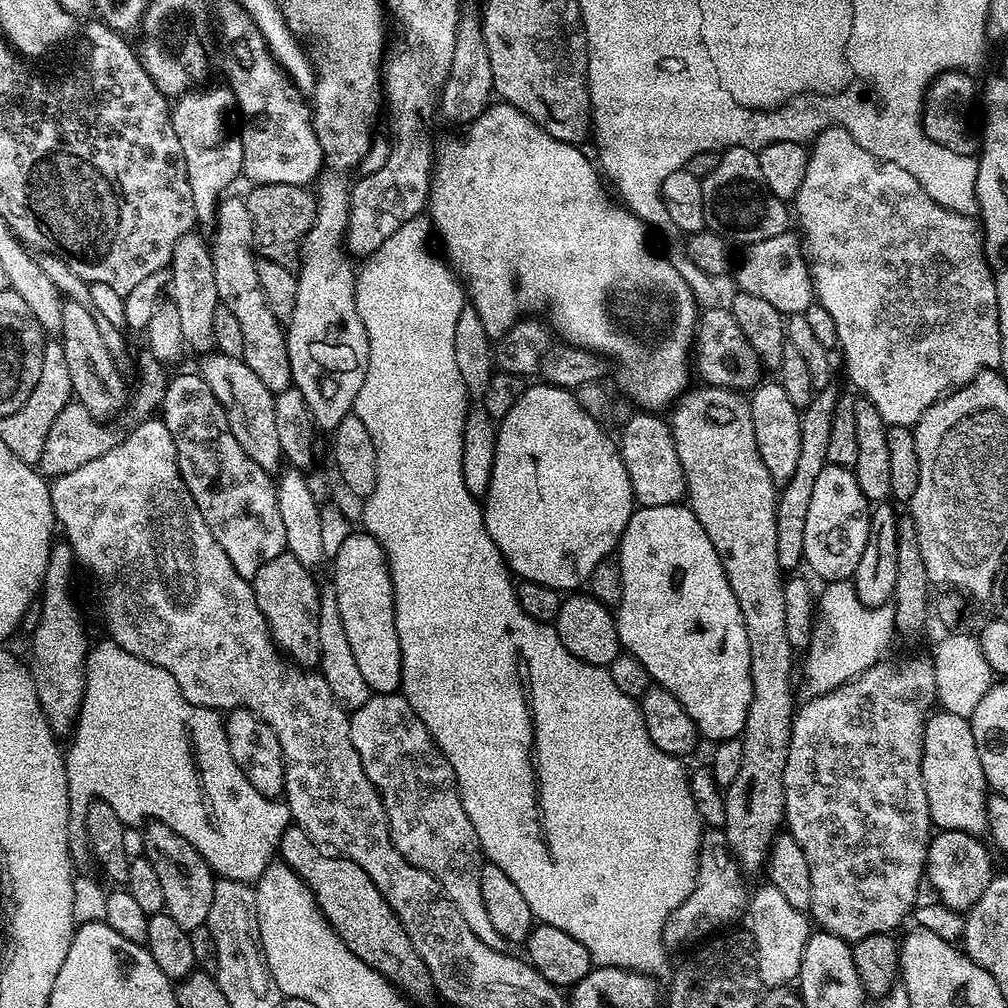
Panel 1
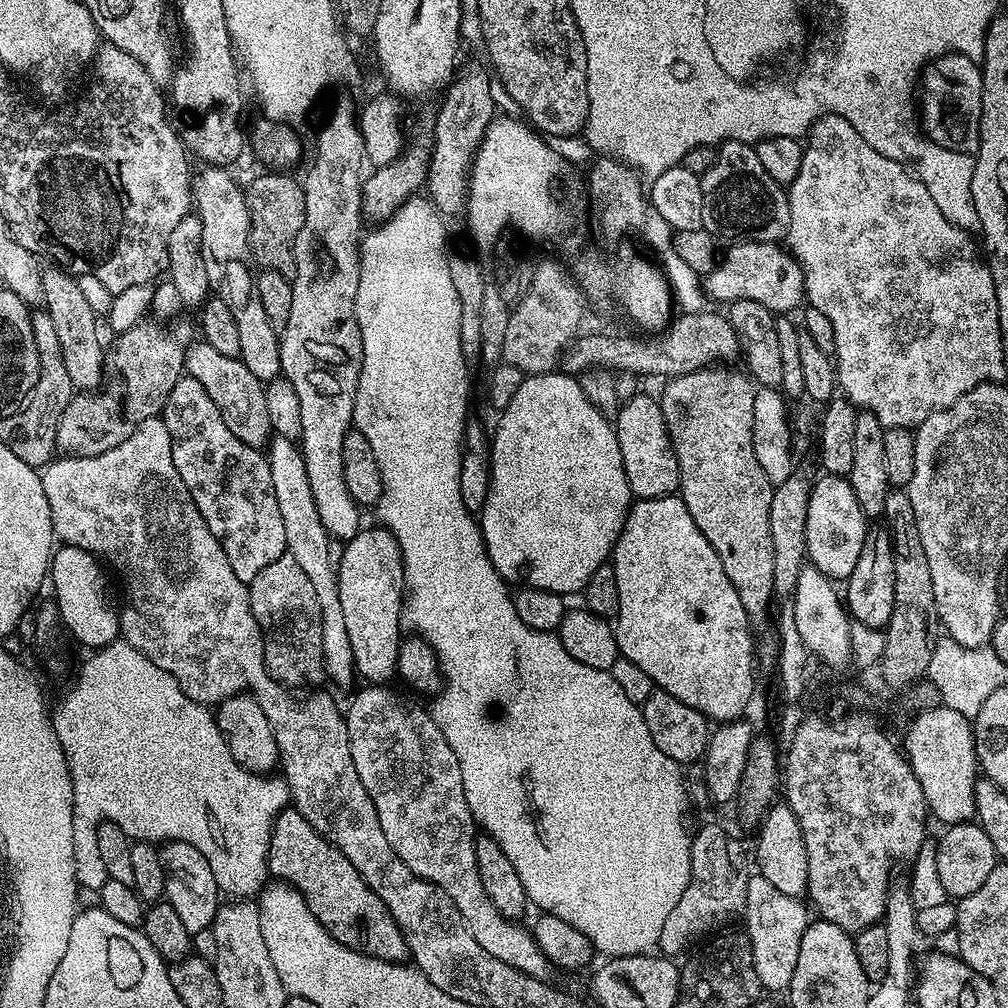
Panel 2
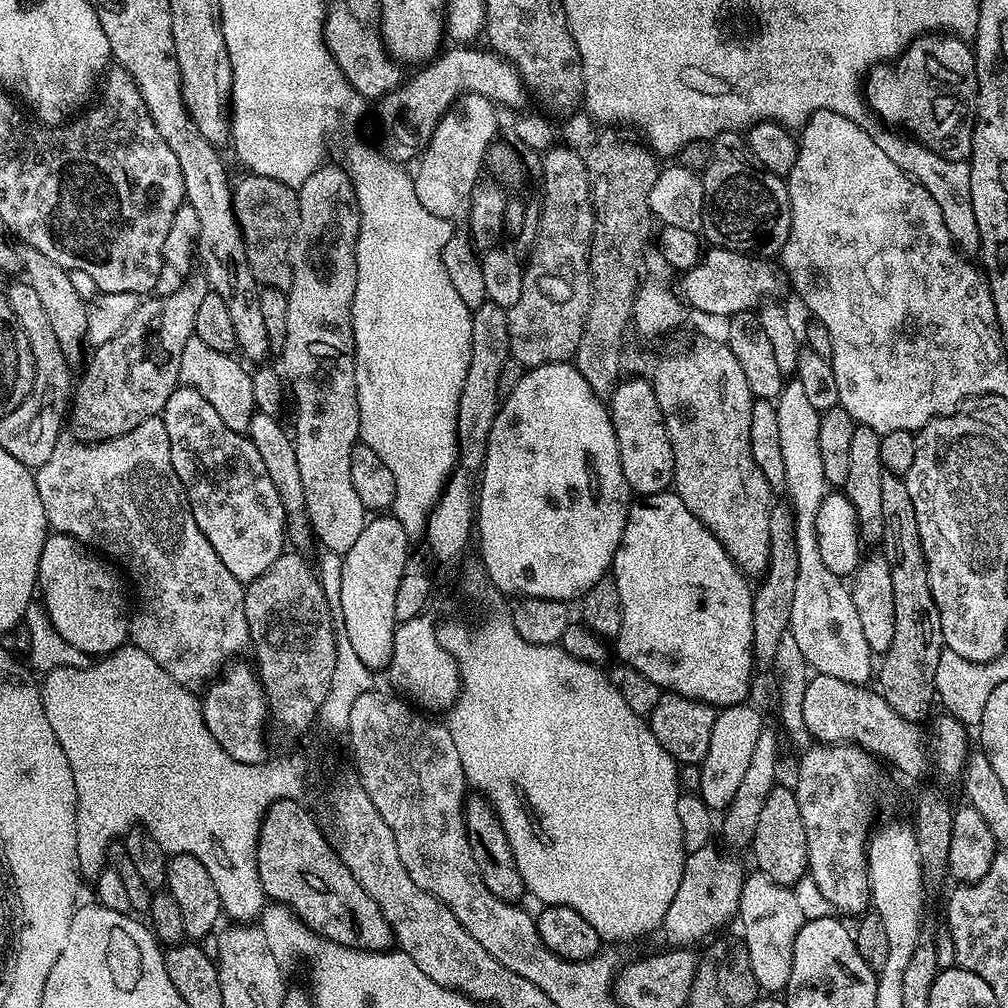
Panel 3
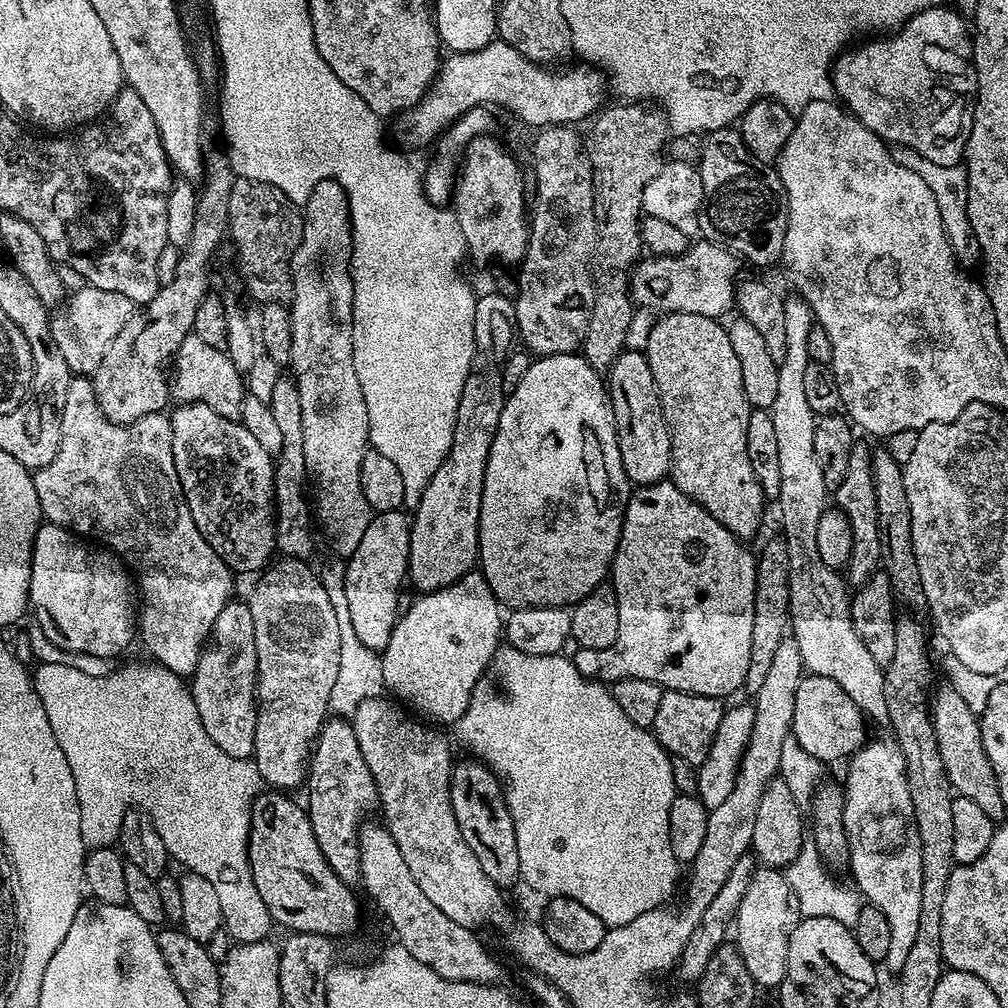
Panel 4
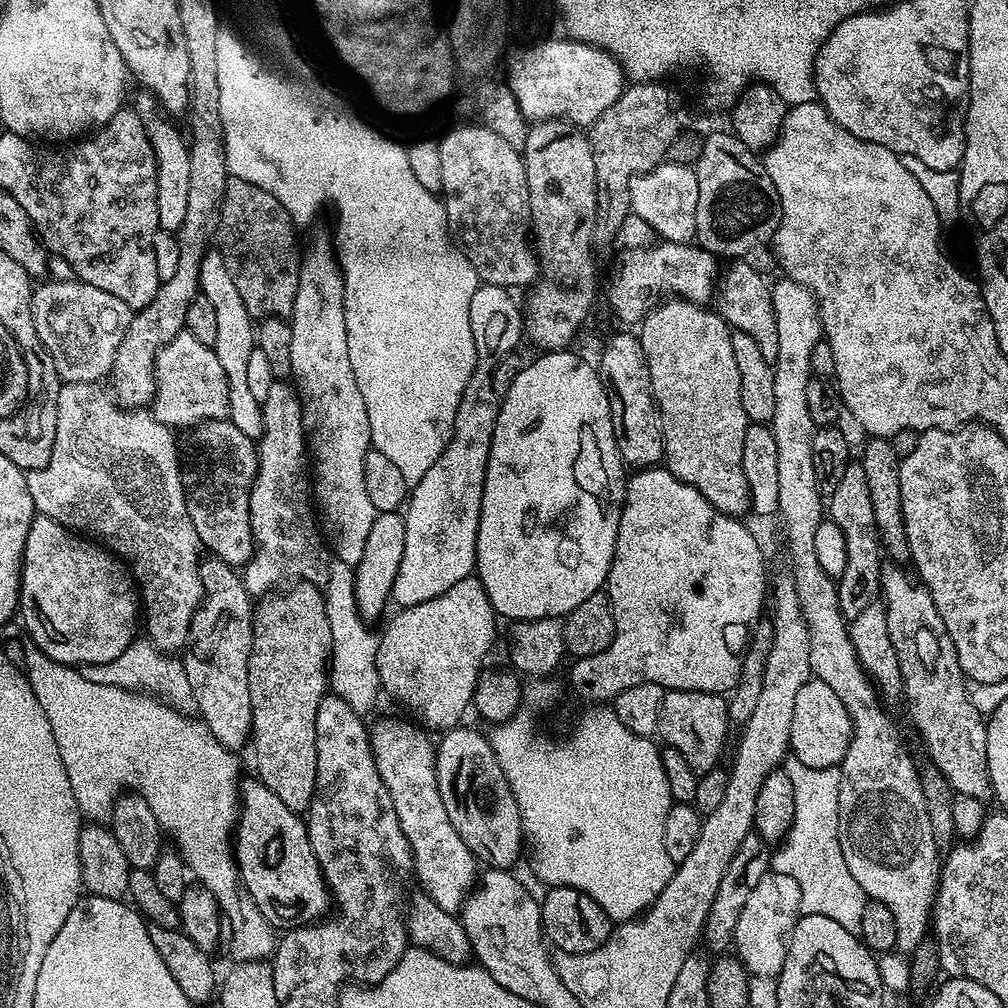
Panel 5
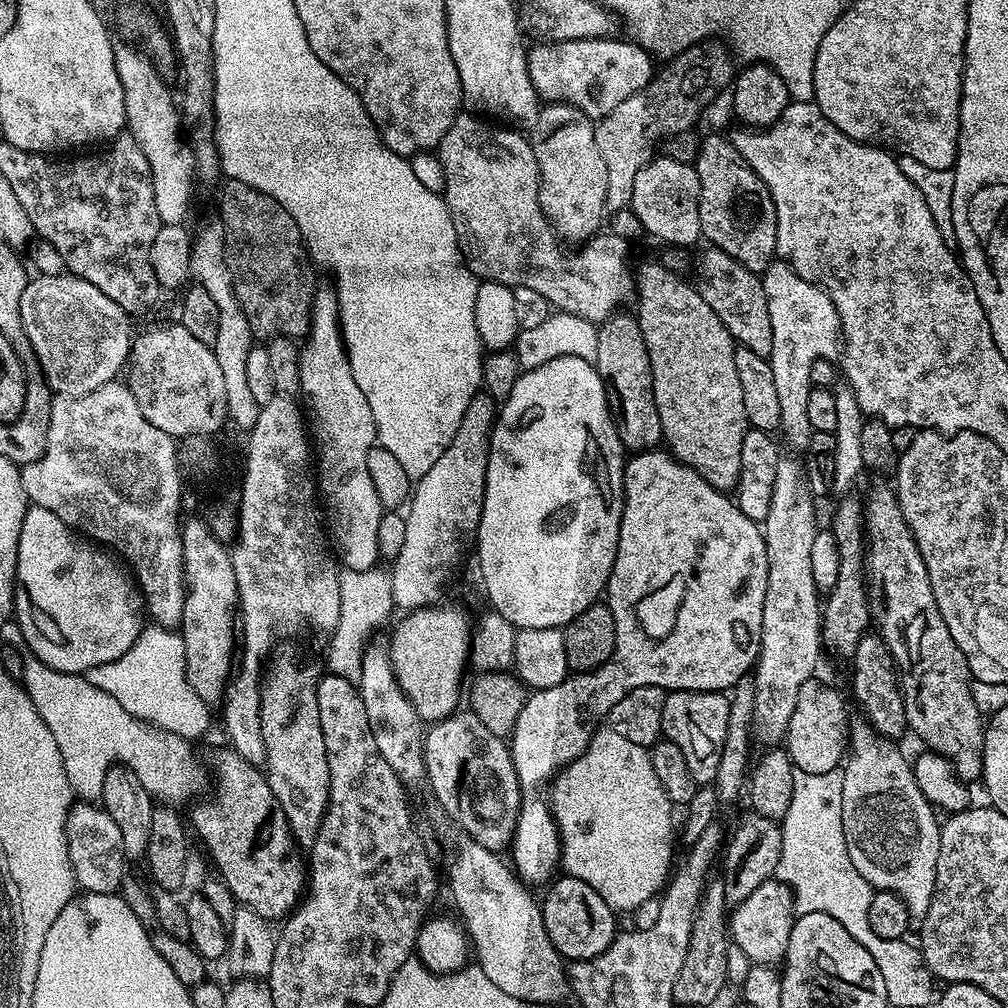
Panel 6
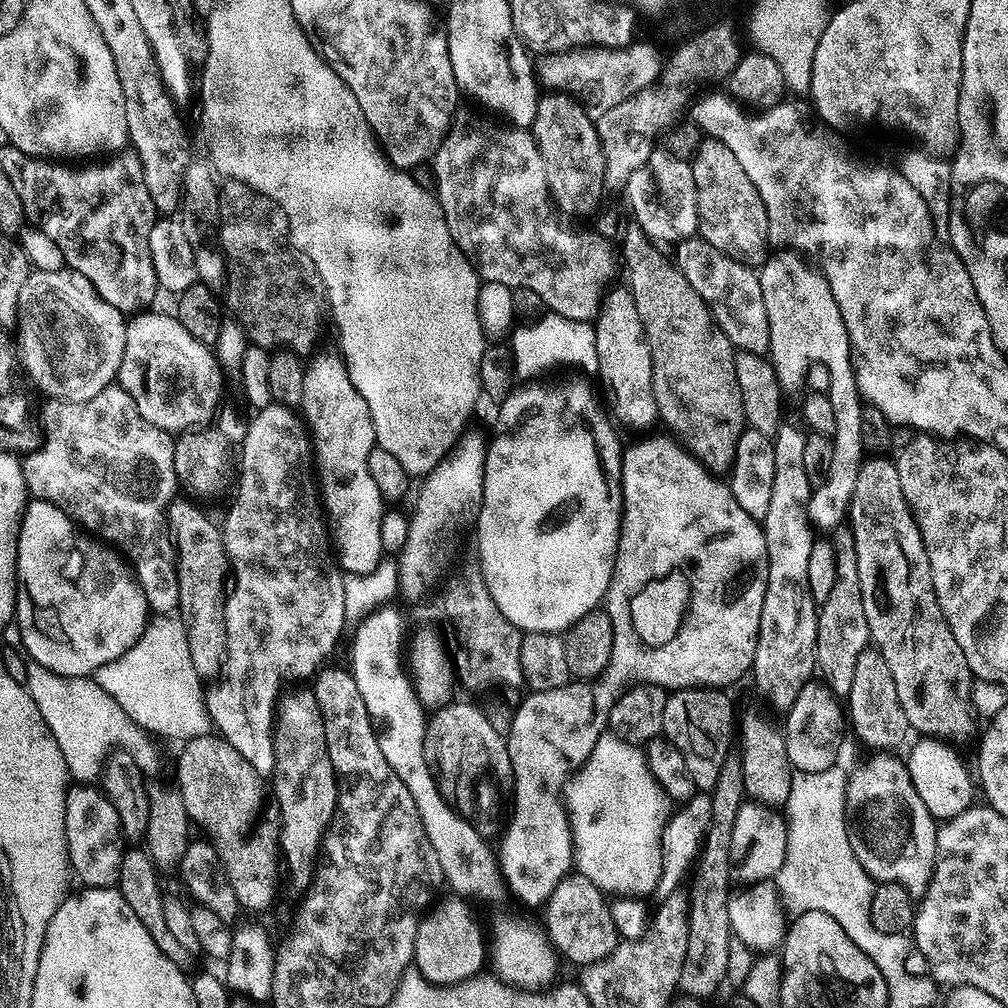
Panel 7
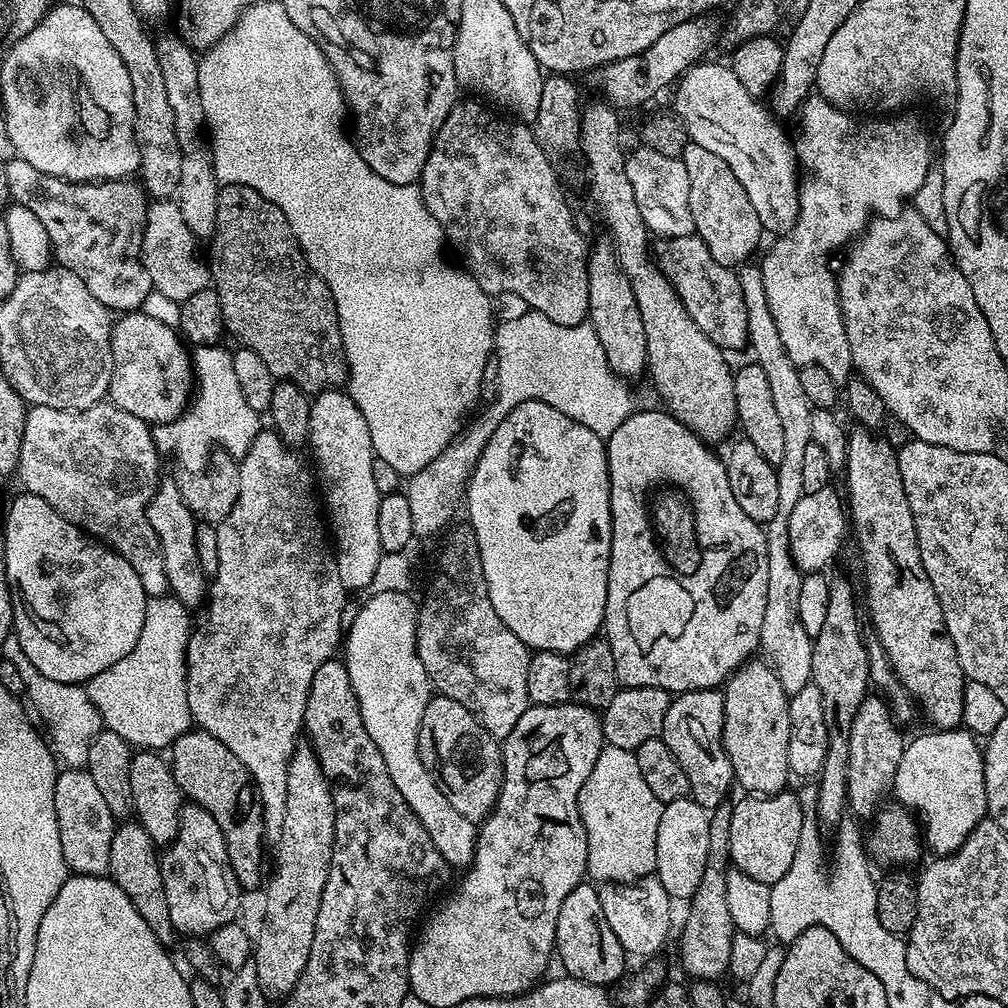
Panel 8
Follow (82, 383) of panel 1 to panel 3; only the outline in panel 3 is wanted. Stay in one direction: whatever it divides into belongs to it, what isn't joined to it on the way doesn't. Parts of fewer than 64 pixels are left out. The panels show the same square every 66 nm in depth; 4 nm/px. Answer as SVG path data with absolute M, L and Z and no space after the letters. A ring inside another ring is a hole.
M27 246L21 247L18 252L18 264L22 272L24 268L25 276L23 277L30 286L34 286L43 308L46 309L50 327L58 337L58 343L62 345L62 354L66 354L69 365L76 366L84 348L86 349L89 305L78 294L78 290L74 290L68 277L68 269L58 266L58 262L46 258L46 254L42 254L42 250L34 250Z

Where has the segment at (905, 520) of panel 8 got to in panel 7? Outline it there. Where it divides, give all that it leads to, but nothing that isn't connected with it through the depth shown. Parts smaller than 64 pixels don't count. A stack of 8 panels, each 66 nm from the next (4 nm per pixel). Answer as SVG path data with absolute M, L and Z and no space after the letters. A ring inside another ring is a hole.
M880 454L865 459L858 470L858 480L854 482L854 494L848 507L847 523L852 530L854 538L854 550L858 554L858 582L862 582L862 606L866 609L866 622L868 623L868 635L875 651L882 654L886 666L890 666L890 675L894 677L894 686L898 686L898 702L902 710L906 710L908 727L913 733L918 733L924 738L935 738L940 741L957 742L964 740L972 732L972 727L978 723L977 717L972 711L972 685L974 677L970 666L966 662L966 654L962 654L962 646L954 639L950 626L944 621L942 606L938 606L938 598L934 590L934 578L930 574L930 558L926 558L926 546L922 542L922 534L916 525L916 519L912 513L911 506L906 502L902 494L902 482L898 479L898 470L891 459L883 460L885 457Z

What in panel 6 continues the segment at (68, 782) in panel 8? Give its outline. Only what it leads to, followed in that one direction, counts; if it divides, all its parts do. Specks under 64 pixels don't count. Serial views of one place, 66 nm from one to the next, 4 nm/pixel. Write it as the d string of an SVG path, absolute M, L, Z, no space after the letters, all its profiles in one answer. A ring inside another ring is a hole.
M89 800L73 803L67 814L67 850L77 885L84 892L115 895L123 887L128 862L122 838L118 825L101 805Z

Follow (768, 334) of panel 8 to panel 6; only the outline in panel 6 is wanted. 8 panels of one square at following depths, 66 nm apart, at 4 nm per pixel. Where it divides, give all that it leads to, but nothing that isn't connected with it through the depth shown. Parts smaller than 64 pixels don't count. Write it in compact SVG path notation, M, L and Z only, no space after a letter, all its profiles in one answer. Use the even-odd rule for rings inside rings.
M788 454L781 455L778 462L778 474L774 478L774 494L770 500L770 514L762 521L762 531L764 541L766 542L766 558L768 559L768 573L766 574L766 602L762 606L762 626L760 627L760 655L756 658L754 665L754 679L756 682L756 697L754 698L754 718L752 719L752 731L755 739L761 740L764 746L776 746L781 743L788 735L790 726L790 714L794 714L794 705L798 703L798 693L801 692L802 686L806 686L808 680L817 675L816 663L820 660L822 653L822 600L816 591L814 574L810 574L810 545L814 543L818 531L816 525L816 508L814 505L812 491L808 489L808 479L804 476L804 466L799 459L796 460Z

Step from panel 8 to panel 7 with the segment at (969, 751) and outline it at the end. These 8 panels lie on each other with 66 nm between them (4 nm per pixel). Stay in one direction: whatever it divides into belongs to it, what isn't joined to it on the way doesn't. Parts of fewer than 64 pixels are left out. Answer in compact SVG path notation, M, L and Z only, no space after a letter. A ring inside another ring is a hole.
M922 738L913 746L909 756L906 756L908 774L914 784L915 792L922 798L933 819L942 822L967 811L973 805L974 794L976 795L973 775L953 748L955 747L947 741Z

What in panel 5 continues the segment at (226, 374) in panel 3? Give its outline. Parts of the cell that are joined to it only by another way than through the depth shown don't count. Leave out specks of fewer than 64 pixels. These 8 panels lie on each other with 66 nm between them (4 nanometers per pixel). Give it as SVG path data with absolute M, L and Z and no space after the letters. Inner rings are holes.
M187 330L180 332L163 348L156 359L156 393L150 405L153 418L173 430L193 426L206 420L226 420L228 415L227 378L218 362L213 345L198 342Z

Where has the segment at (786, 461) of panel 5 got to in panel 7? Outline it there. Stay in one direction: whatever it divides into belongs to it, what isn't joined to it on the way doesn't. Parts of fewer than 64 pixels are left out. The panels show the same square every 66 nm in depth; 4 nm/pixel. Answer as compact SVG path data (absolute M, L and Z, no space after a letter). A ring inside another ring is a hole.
M776 250L769 255L763 264L759 265L758 275L762 286L762 302L766 302L766 318L770 338L767 347L776 351L774 363L781 387L788 393L796 392L805 387L804 379L812 364L821 364L830 370L833 381L840 382L843 376L851 377L854 372L854 357L852 343L848 340L846 326L842 322L842 314L838 310L838 302L834 302L834 294L826 282L824 273L819 267L807 264L801 253L791 250ZM876 754L869 764L864 764L848 777L848 814L850 827L848 837L850 846L854 846L854 858L862 862L866 874L873 881L885 884L894 882L900 884L911 896L923 896L936 868L938 853L936 850L936 831L938 824L933 819L930 810L915 792L914 784L908 774L908 765L903 759L895 760L892 754Z

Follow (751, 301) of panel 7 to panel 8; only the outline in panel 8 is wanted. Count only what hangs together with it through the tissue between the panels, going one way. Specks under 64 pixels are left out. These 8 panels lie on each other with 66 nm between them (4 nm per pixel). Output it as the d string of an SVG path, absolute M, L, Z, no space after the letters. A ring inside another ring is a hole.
M693 234L657 239L654 259L662 274L668 276L678 298L682 298L686 314L698 322L698 330L702 330L710 342L725 350L748 344L748 319L740 289L740 277L729 265L714 262L714 254L710 254L706 242L702 242L700 236Z

